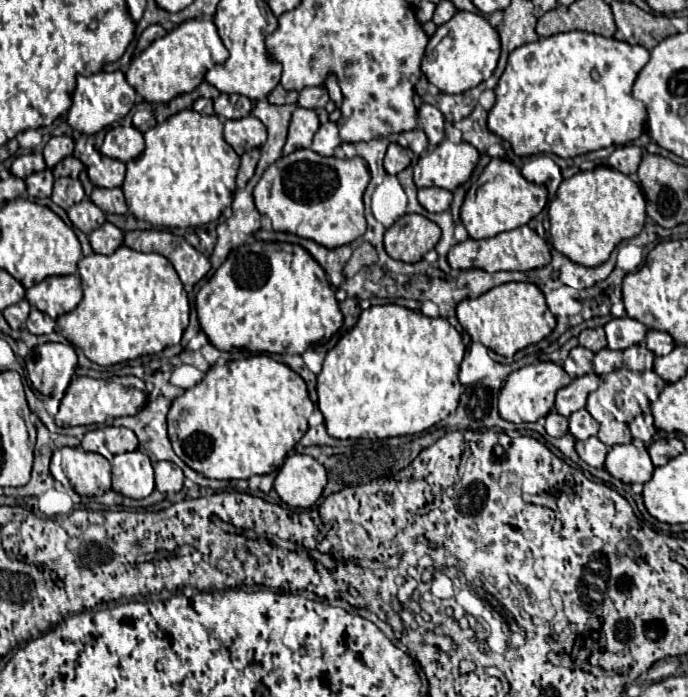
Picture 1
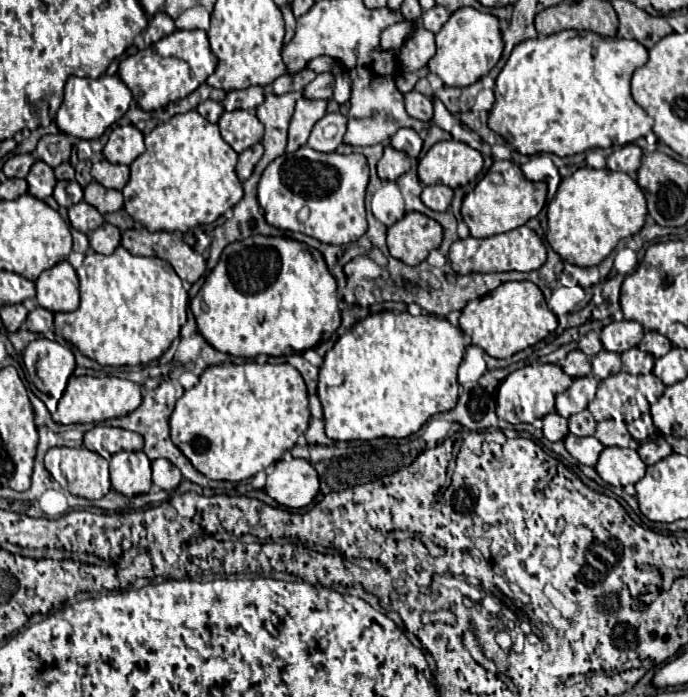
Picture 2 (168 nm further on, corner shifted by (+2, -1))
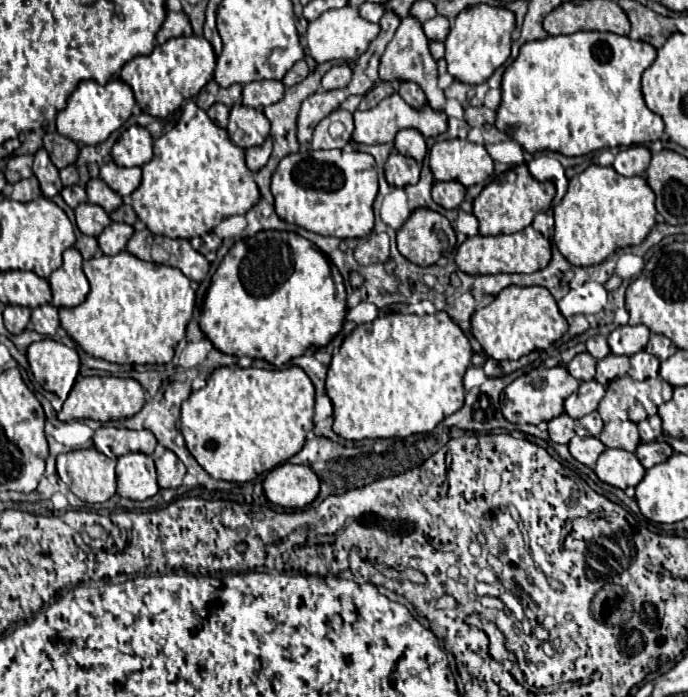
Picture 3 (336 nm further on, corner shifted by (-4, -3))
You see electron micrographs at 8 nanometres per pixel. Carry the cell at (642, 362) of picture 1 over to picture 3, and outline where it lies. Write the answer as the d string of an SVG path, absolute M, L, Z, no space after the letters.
M641 350L637 354L631 356L631 368L629 368L628 375L633 378L633 380L645 380L645 378L655 378L659 375L660 361Z

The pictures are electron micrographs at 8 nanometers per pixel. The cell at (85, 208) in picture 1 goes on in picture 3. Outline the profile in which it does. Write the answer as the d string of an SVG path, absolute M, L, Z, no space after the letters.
M83 202L75 208L75 218L77 218L79 230L87 236L99 236L103 228L111 222L109 214L101 206L89 204L89 202Z

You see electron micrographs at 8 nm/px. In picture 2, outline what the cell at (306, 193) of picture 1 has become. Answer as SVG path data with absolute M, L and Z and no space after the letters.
M301 146L293 154L283 154L275 158L263 172L257 186L257 200L265 212L265 220L281 230L301 232L311 238L317 238L325 244L349 244L359 240L367 230L365 220L365 188L369 182L369 166L363 154L323 154Z

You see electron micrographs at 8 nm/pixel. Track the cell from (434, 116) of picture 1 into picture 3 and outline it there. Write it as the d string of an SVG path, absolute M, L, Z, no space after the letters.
M401 82L401 88L399 88L399 96L413 108L421 108L425 104L425 92L419 88L419 84L415 82Z

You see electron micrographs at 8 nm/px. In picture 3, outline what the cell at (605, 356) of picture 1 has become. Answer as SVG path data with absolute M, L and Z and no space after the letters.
M609 354L603 360L597 362L597 376L595 380L603 386L607 386L611 380L621 378L627 374L630 367L630 359L627 356L617 356L617 354Z

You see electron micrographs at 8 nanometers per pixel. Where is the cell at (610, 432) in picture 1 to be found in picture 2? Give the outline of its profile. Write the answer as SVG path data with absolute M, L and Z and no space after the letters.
M601 420L601 422L597 422L595 438L603 446L627 448L629 442L631 442L631 434L629 434L629 430L625 430L625 422L617 422L617 420Z

